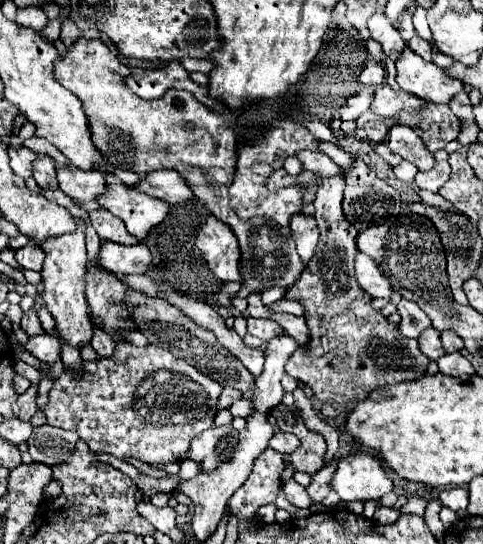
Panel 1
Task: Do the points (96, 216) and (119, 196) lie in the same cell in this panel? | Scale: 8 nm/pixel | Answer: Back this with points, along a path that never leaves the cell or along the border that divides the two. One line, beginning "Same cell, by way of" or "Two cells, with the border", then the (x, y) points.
Two cells, with the border (102, 208), (121, 219), (125, 223), (127, 231), (140, 242)

